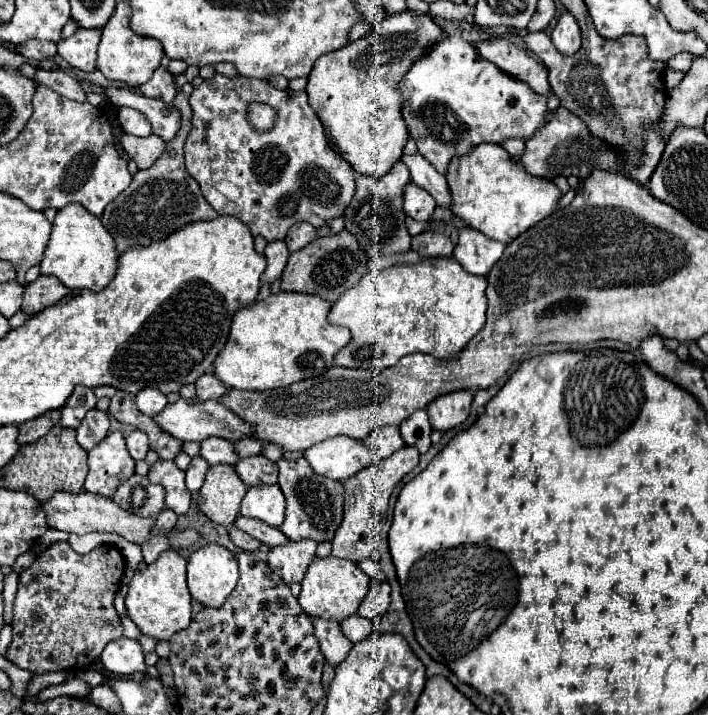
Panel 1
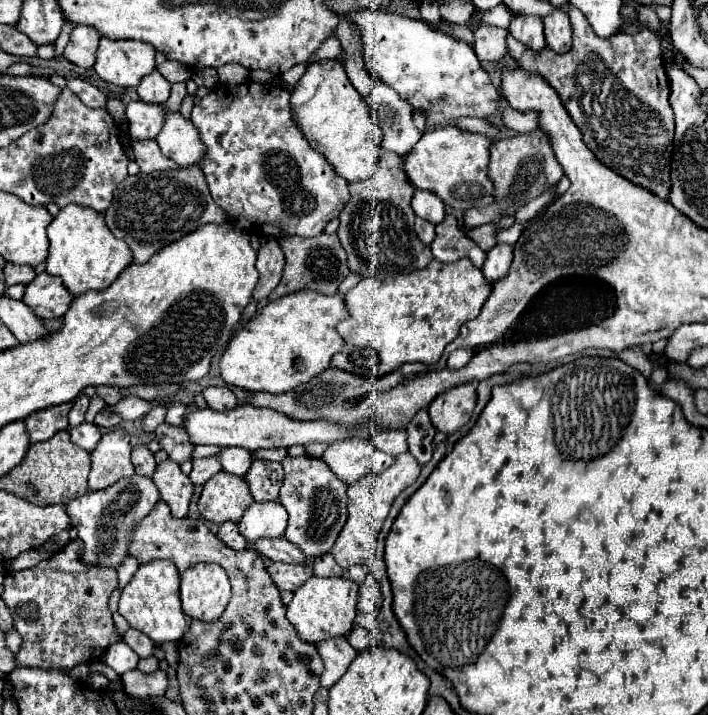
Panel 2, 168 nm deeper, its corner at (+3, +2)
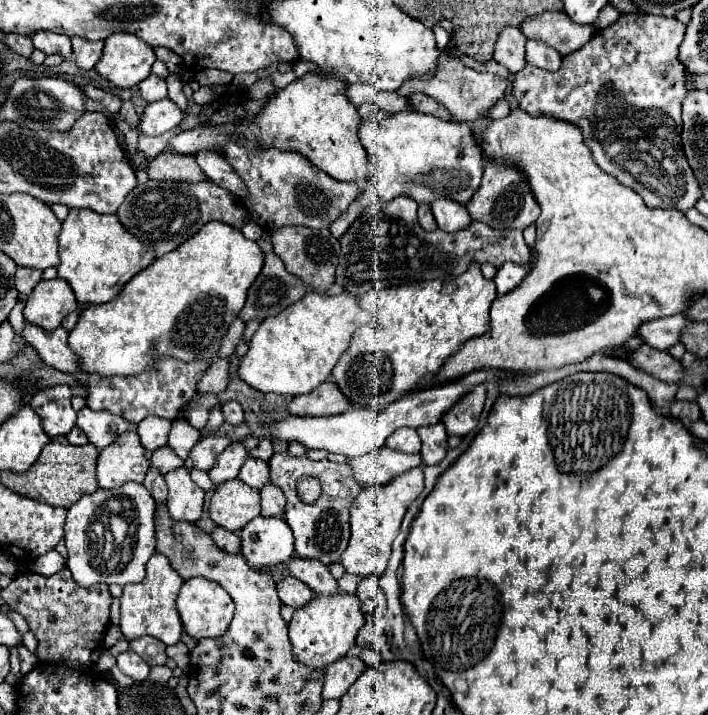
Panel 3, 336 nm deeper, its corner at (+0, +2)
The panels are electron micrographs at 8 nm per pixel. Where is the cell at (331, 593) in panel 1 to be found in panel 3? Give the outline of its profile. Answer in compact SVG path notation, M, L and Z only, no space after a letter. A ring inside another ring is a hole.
M335 593L333 597L315 597L309 605L305 605L305 609L297 609L289 623L293 659L309 669L325 669L347 655L347 651L355 645L355 637L361 627L363 613L357 605L357 597L347 593Z

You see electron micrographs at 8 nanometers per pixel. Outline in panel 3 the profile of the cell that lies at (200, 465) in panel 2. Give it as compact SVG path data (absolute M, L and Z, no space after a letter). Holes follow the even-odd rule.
M233 441L223 453L221 457L217 457L217 463L215 467L209 471L209 477L213 483L225 483L225 481L231 481L231 479L237 479L239 471L241 471L241 465L245 463L245 459L249 457L249 451L245 449L243 443L239 441Z

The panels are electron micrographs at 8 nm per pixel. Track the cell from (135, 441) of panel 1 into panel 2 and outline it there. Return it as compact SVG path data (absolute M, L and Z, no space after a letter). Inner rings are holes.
M146 445L132 447L132 463L134 463L138 473L148 475L148 477L152 477L154 469L156 469L156 461L154 461L154 457Z

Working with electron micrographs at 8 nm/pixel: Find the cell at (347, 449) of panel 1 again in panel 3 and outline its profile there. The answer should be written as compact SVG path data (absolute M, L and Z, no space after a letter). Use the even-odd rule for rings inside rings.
M381 447L377 453L369 453L363 457L351 457L349 465L353 465L353 475L365 485L387 485L395 477L403 475L409 469L421 467L421 455L409 455L401 451L393 451L389 447Z

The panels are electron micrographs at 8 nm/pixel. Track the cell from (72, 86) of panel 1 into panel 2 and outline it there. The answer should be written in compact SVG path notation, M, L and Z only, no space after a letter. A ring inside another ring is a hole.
M68 77L66 83L68 83L68 89L74 95L78 95L82 99L82 103L86 103L88 107L104 107L106 105L106 95L102 91L98 91L94 85L90 85L88 81Z

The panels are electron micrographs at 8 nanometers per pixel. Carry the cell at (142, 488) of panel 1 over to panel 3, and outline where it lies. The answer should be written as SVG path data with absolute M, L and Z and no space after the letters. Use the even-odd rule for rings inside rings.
M125 483L117 489L97 489L93 495L81 497L67 511L65 545L67 569L81 587L97 583L139 583L145 577L145 565L155 553L155 503L149 491L139 483ZM97 523L111 529L113 545L105 545L105 537L97 537Z

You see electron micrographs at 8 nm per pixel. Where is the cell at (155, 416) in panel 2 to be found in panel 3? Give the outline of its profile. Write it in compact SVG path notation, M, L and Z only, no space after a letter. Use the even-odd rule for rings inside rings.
M145 417L145 421L141 421L141 425L137 425L141 445L151 453L167 445L169 429L171 429L171 423L165 419L159 419L159 417Z

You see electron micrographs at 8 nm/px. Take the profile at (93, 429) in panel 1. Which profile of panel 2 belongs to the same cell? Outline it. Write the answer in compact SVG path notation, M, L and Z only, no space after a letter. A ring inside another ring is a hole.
M86 421L80 423L78 427L68 429L68 433L70 433L70 441L76 443L76 445L80 445L80 447L86 449L86 451L92 451L92 449L96 447L96 443L100 441L100 437L102 437L98 425L86 423Z

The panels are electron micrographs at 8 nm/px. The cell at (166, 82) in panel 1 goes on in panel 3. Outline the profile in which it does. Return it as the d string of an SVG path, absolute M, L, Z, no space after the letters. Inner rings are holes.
M151 73L147 79L143 79L139 83L139 91L147 103L153 103L153 101L167 97L167 83L165 83L165 79Z

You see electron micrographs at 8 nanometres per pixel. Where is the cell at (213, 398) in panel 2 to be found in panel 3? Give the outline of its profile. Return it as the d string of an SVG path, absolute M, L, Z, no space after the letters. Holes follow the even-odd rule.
M227 401L221 411L223 411L225 421L231 425L241 425L245 421L245 411L241 409L241 405L237 401Z

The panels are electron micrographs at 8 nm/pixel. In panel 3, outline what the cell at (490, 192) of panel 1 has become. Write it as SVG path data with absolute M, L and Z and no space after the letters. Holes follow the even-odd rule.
M375 109L373 115L363 119L361 125L359 125L359 139L361 139L361 143L363 143L363 147L367 149L367 155L369 155L369 171L371 171L371 175L367 179L369 185L367 185L367 191L363 191L353 201L353 205L349 205L349 209L337 221L331 223L331 233L337 239L341 239L345 235L349 225L361 213L365 213L373 201L385 201L387 203L387 201L393 201L395 197L405 195L405 197L415 199L417 203L433 203L441 197L447 197L447 199L453 199L461 205L467 205L469 197L477 191L477 185L481 183L481 175L483 175L483 167L485 167L483 151L479 147L479 141L473 135L473 131L465 123L443 121L435 115L425 115L425 113L419 113L415 109L391 113L391 115L383 117L381 121L377 121L377 117L375 117L377 111L379 109Z

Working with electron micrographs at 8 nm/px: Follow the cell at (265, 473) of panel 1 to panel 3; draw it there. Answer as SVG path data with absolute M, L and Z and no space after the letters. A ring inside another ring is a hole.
M265 485L265 489L259 491L261 493L261 515L263 517L283 517L283 511L285 511L285 497L283 493L273 485Z

